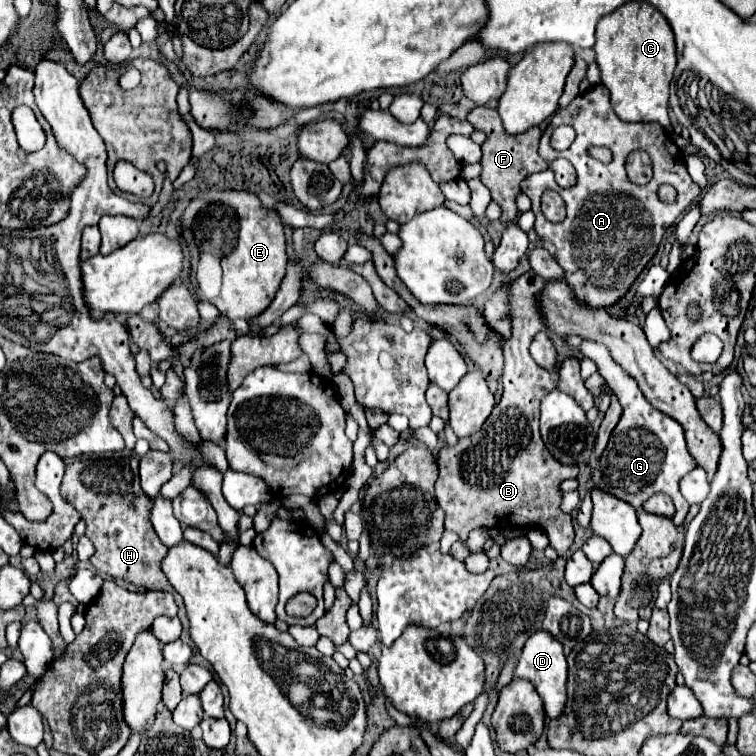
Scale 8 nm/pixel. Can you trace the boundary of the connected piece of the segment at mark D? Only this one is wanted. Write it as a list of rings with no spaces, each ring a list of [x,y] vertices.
[[[537,631],[525,641],[525,647],[523,647],[517,667],[515,667],[515,677],[529,679],[535,685],[539,697],[543,699],[543,707],[545,707],[545,713],[549,719],[555,719],[557,715],[561,715],[565,699],[567,699],[567,687],[565,687],[567,661],[565,661],[563,645],[549,631]]]

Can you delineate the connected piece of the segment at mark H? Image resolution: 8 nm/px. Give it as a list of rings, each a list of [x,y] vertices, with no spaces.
[[[99,457],[99,459],[75,459],[67,465],[61,483],[61,497],[69,501],[81,517],[87,521],[85,535],[93,541],[95,553],[89,559],[91,565],[113,579],[123,579],[137,587],[151,591],[167,591],[175,597],[179,605],[179,619],[189,629],[183,601],[179,593],[169,585],[161,571],[161,561],[167,549],[161,545],[151,521],[149,509],[153,509],[153,499],[145,497],[139,485],[139,459],[137,457]]]

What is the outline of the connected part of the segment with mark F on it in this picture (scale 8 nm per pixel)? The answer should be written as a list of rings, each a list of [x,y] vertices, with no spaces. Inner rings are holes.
[[[475,107],[473,111],[467,113],[467,121],[477,129],[477,131],[483,131],[487,135],[485,143],[483,143],[483,159],[481,159],[481,181],[483,185],[491,191],[491,199],[501,207],[503,215],[501,215],[501,223],[509,223],[509,221],[515,221],[517,219],[517,207],[515,207],[515,197],[519,195],[519,185],[521,181],[535,173],[535,171],[543,171],[547,169],[549,165],[537,155],[537,145],[539,145],[539,139],[541,139],[541,129],[539,127],[533,127],[533,129],[527,129],[525,133],[521,135],[509,135],[505,133],[503,129],[503,123],[501,123],[501,117],[495,109],[489,109],[489,107]]]

